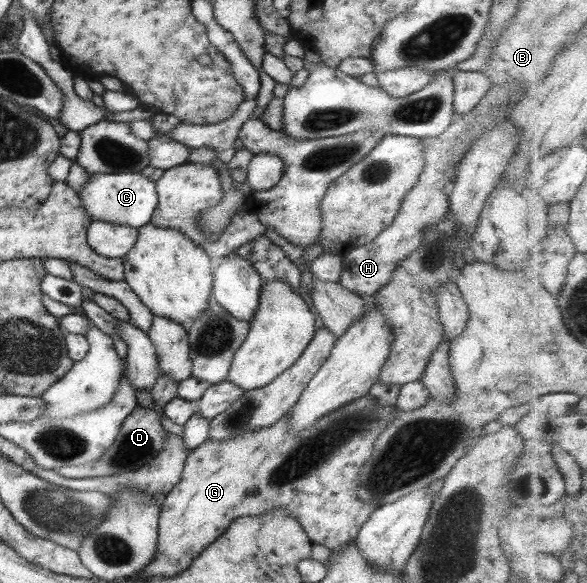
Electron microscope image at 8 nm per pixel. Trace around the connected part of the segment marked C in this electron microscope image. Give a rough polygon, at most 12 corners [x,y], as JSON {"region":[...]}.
{"region":[[139,172],[91,173],[87,218],[138,229],[157,204]]}

